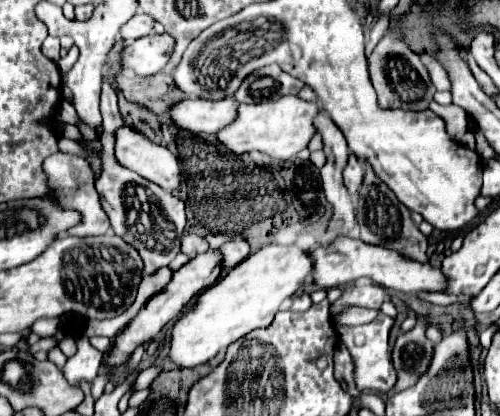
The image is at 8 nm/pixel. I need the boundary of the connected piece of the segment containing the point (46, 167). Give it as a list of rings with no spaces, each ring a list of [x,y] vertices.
[[[56,152],[56,154],[52,154],[50,158],[44,160],[42,170],[48,176],[50,198],[54,200],[54,204],[58,204],[60,208],[76,210],[76,212],[82,214],[80,224],[76,224],[74,228],[68,228],[66,236],[104,236],[104,234],[110,232],[108,214],[102,210],[100,196],[94,190],[94,170],[92,170],[92,166],[86,158],[66,154],[66,152]]]

